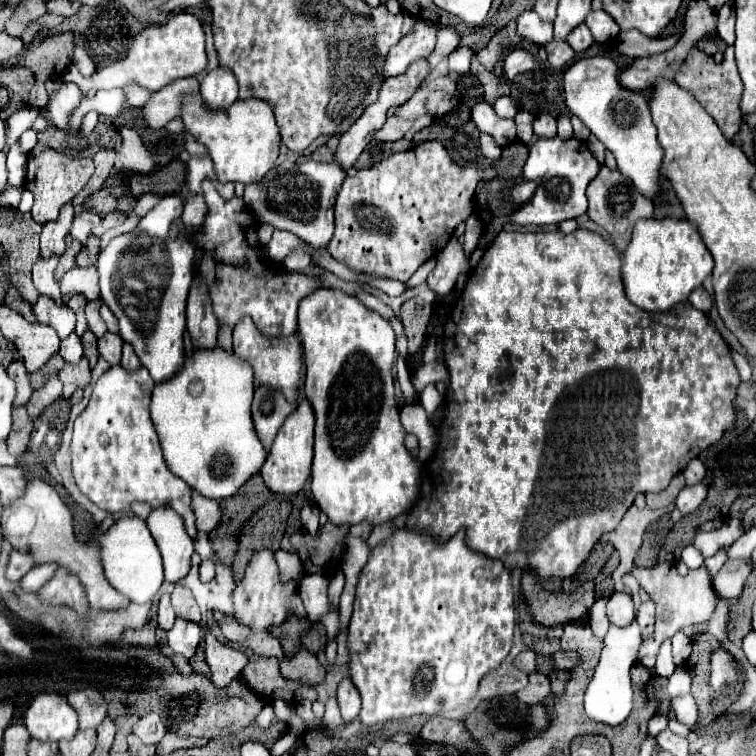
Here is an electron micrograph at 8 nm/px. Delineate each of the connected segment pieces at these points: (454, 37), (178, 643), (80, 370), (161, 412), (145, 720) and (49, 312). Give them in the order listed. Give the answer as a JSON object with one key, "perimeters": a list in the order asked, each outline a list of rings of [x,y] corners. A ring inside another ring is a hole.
{"perimeters":[[[[438,26],[436,32],[438,32],[438,44],[436,44],[436,50],[432,52],[432,56],[428,58],[428,62],[430,62],[432,68],[434,68],[444,56],[450,56],[450,54],[456,50],[458,42],[460,42],[460,32],[458,32],[454,26]]],[[[176,618],[172,630],[168,630],[168,634],[166,634],[166,640],[168,640],[168,646],[172,648],[174,654],[182,654],[186,658],[192,658],[192,652],[200,644],[200,626],[192,624],[188,620]]],[[[82,358],[78,364],[66,364],[58,378],[64,382],[64,398],[70,398],[76,388],[84,388],[90,382],[90,366],[88,360]]],[[[220,346],[212,350],[192,350],[176,376],[156,384],[150,400],[150,416],[156,426],[156,434],[160,436],[160,446],[168,470],[182,478],[192,490],[212,500],[222,500],[236,494],[254,474],[260,472],[266,460],[266,450],[252,424],[250,408],[254,390],[248,384],[234,380],[254,380],[254,370],[248,360],[242,360],[234,352],[226,352]]],[[[150,712],[146,716],[142,716],[136,724],[134,724],[134,734],[144,740],[146,744],[158,744],[162,740],[162,736],[166,734],[166,726],[160,720],[158,714]]],[[[42,294],[32,308],[34,308],[34,314],[36,314],[38,322],[52,326],[58,332],[60,338],[74,332],[76,316],[74,316],[74,312],[68,306],[64,306],[64,304],[58,306],[52,298]]]]}

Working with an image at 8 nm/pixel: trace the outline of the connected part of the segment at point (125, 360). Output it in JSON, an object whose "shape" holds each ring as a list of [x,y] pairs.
{"shape":[[[126,342],[124,344],[124,354],[122,354],[122,362],[120,362],[126,370],[136,370],[136,368],[140,368],[142,364],[140,364],[140,360],[138,360],[138,356],[136,356],[136,352],[134,352],[134,348]]]}

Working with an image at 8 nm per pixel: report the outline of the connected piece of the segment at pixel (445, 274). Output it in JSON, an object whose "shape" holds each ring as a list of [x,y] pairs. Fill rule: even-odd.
{"shape":[[[452,238],[446,248],[438,252],[436,260],[436,268],[428,274],[426,282],[430,290],[434,290],[438,296],[448,296],[456,286],[456,278],[470,270],[470,262],[464,254],[462,244],[456,238]]]}

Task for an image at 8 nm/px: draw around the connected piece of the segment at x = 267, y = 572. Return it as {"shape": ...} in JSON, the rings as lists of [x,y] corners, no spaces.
{"shape":[[[260,550],[254,554],[254,560],[250,562],[244,580],[236,586],[234,592],[234,606],[236,606],[236,620],[242,626],[248,626],[252,630],[268,630],[272,626],[280,626],[282,622],[286,622],[288,618],[288,602],[290,596],[296,594],[296,586],[294,584],[282,584],[280,582],[280,574],[278,574],[278,566],[274,560],[274,554],[270,550]]]}

